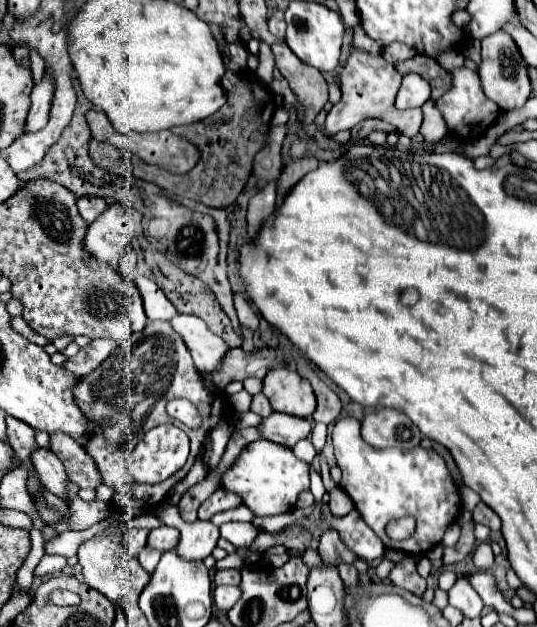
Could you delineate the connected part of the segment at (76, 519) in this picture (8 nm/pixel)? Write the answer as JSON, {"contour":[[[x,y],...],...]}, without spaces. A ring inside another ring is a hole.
{"contour":[[[68,480],[67,483],[71,504],[69,506],[71,517],[69,521],[63,523],[52,523],[57,532],[80,531],[90,528],[92,525],[106,519],[111,514],[111,502],[93,501],[86,502],[79,498],[79,487],[76,483]]]}

